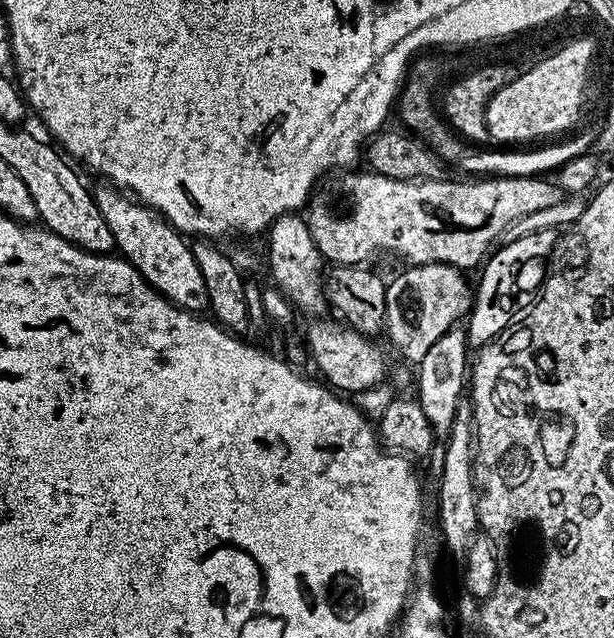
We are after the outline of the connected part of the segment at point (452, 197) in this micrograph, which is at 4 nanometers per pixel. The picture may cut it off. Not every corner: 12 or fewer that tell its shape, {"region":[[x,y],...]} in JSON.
{"region":[[328,174],[305,208],[331,265],[478,268],[547,177]]}

